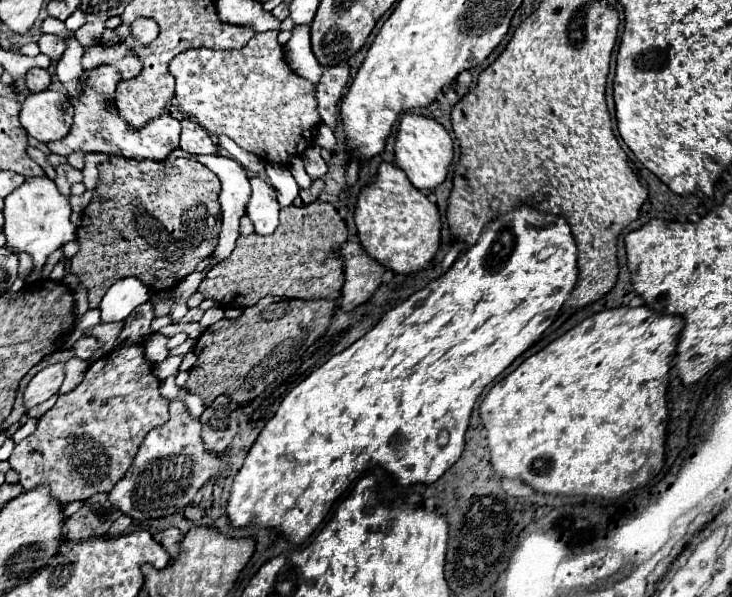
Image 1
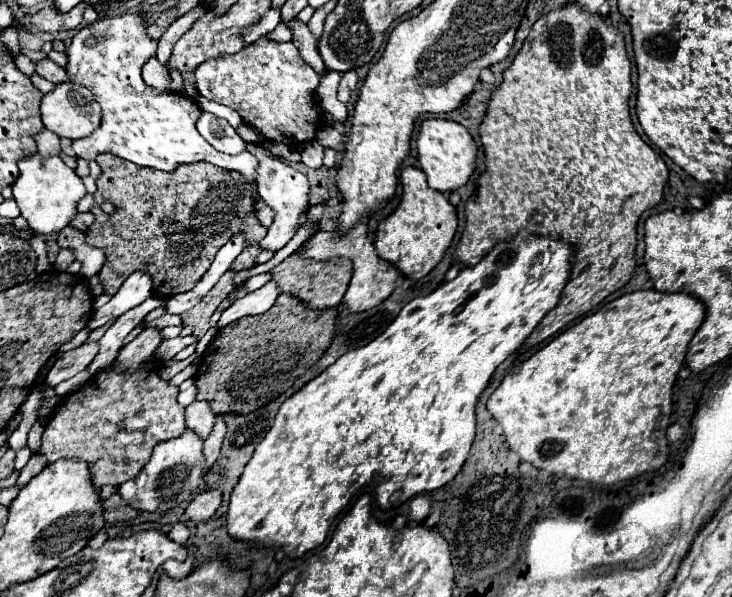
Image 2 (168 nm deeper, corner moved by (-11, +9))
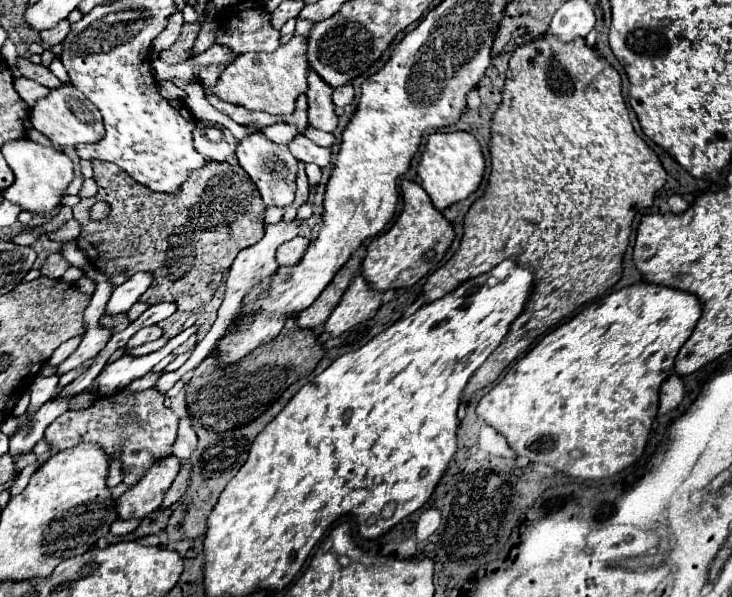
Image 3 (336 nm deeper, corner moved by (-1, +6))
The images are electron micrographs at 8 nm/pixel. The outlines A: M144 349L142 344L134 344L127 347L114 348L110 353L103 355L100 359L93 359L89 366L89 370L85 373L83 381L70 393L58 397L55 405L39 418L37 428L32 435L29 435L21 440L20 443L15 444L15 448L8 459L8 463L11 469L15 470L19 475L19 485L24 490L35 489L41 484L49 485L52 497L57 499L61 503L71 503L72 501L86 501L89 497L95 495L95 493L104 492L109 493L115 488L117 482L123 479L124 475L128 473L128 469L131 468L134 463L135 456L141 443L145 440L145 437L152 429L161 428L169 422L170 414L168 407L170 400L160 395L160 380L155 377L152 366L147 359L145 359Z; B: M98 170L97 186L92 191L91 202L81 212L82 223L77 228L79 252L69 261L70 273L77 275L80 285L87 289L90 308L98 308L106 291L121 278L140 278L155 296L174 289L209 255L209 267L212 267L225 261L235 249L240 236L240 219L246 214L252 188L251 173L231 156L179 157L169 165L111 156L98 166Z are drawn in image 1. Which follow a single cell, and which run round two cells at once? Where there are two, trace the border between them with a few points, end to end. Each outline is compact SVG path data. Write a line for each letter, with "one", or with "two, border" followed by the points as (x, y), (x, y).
A: one
B: two, border (195, 160), (208, 168), (221, 186), (217, 198), (221, 210), (220, 231), (211, 254)

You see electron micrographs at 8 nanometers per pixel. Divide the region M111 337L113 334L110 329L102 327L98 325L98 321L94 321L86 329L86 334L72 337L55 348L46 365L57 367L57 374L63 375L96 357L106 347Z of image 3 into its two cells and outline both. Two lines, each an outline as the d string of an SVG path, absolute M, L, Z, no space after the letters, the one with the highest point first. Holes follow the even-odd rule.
M94 321L88 329L86 329L86 334L83 335L83 341L80 342L78 349L71 353L70 357L67 357L63 363L57 367L57 374L63 375L67 371L76 369L90 361L93 357L96 357L98 353L106 347L109 343L110 338L113 337L112 331L106 327L98 325L98 321Z
M83 336L72 337L72 339L64 341L62 345L55 348L54 353L52 353L52 356L48 359L46 365L59 367L67 357L70 357L71 353L74 353L74 351L78 349L81 341L83 341Z

